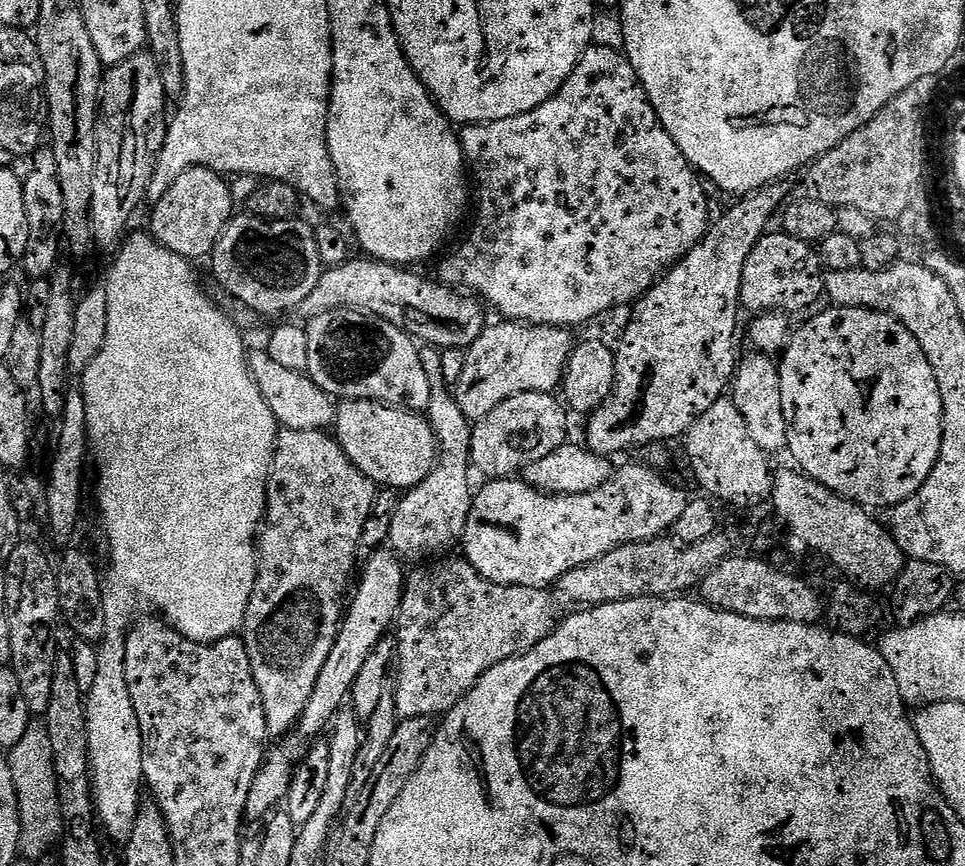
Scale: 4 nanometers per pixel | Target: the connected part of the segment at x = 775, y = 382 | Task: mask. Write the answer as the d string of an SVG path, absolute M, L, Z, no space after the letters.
M749 351L749 356L741 355L730 377L730 398L750 430L750 438L758 442L765 454L773 454L781 448L787 449L788 429L784 426L784 416L780 412L780 370L771 355L759 351Z

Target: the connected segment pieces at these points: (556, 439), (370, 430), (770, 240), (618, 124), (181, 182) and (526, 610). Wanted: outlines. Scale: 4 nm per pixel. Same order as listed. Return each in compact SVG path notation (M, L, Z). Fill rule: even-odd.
M551 392L518 394L514 398L506 398L502 406L475 421L471 425L471 467L488 480L507 480L523 473L524 469L538 462L538 458L546 458L546 454L558 450L558 446L569 443L569 413L556 398Z
M346 400L336 409L334 436L340 442L340 449L348 455L357 470L377 486L385 484L388 488L409 490L423 482L436 468L438 443L435 431L421 413L420 417L418 413L407 412L406 409L378 400Z
M776 230L765 234L750 250L742 270L740 307L745 313L765 314L800 312L822 296L822 265L813 245Z
M589 46L584 51L578 66L570 74L570 78L566 78L558 94L542 102L542 106L514 118L502 118L489 124L469 124L459 133L464 157L471 167L472 164L476 167L476 180L480 183L480 205L476 208L476 225L473 226L472 233L469 234L468 241L461 246L460 253L445 266L443 279L471 290L489 305L492 303L501 312L501 317L523 320L530 324L573 326L572 324L584 324L587 320L610 311L615 304L631 305L644 295L646 285L653 277L687 256L689 250L703 238L710 227L708 196L700 185L701 177L680 153L674 138L670 138L670 134L657 118L654 106L644 93L644 87L640 84L631 60L612 48L596 47Z
M203 166L185 167L185 172L173 182L168 188L168 193L156 204L156 213L152 216L152 228L157 240L177 252L180 256L187 256L189 260L199 261L199 256L211 257L212 251L216 248L216 243L226 230L226 226L232 221L234 209L232 209L232 196L234 188L228 185L223 175L214 168Z
M467 558L446 559L429 563L429 568L420 573L409 571L404 582L404 596L400 599L398 613L400 682L396 682L394 687L396 715L405 720L419 716L443 717L494 666L536 648L570 615L570 600L559 590L495 584L482 578Z

